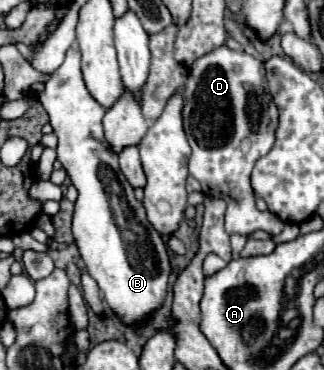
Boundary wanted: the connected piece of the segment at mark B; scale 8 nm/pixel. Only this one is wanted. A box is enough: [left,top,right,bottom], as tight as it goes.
[38,46,172,326]

